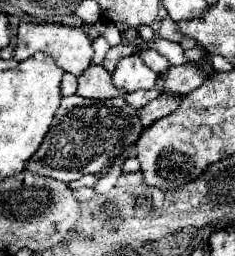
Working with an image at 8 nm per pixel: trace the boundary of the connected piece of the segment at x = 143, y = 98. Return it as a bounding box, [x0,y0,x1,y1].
[125,71,167,107]

